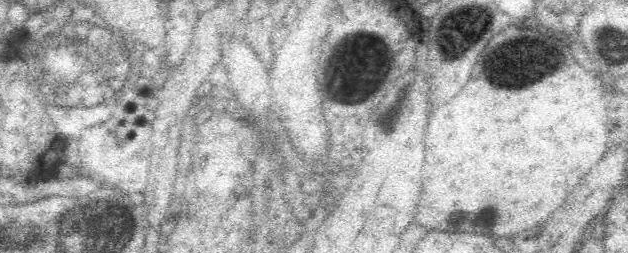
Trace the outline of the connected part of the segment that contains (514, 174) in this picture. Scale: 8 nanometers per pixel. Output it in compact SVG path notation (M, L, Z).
M510 25L508 29L504 29L504 31L500 31L496 37L492 37L492 41L488 43L488 47L484 49L484 55L482 55L482 59L484 59L484 73L486 73L486 77L490 77L492 79L492 83L490 83L490 79L474 79L474 77L470 77L470 81L456 93L456 95L452 95L446 103L442 103L434 113L432 113L432 117L430 117L430 125L428 125L428 139L426 139L426 147L428 147L428 155L426 155L426 169L424 169L424 189L422 189L422 199L420 199L420 205L418 205L418 213L416 213L416 221L418 221L418 225L422 225L422 227L428 227L428 229L454 229L454 231L468 231L468 227L472 229L472 227L480 227L480 231L492 231L496 237L500 237L500 235L514 235L514 233L518 233L518 231L524 231L524 229L528 229L528 227L532 227L532 225L538 225L538 223L542 223L544 219L548 219L548 215L552 213L552 211L556 211L556 207L558 205L562 205L564 203L564 199L566 199L566 195L578 185L578 181L590 171L590 167L596 163L596 161L600 161L602 159L602 155L606 153L606 149L608 149L608 145L606 145L606 107L604 107L604 103L602 103L602 95L600 95L600 85L598 85L598 81L588 73L588 71L584 71L582 67L578 67L578 63L574 61L574 57L570 55L570 47L574 47L578 43L578 37L574 35L572 39L566 39L566 37L556 37L556 35L550 35L550 29L548 29L548 35L546 33L542 33L542 27L538 29L538 33L534 33L534 31L528 31L528 29L520 29L520 27L514 27L514 25Z

